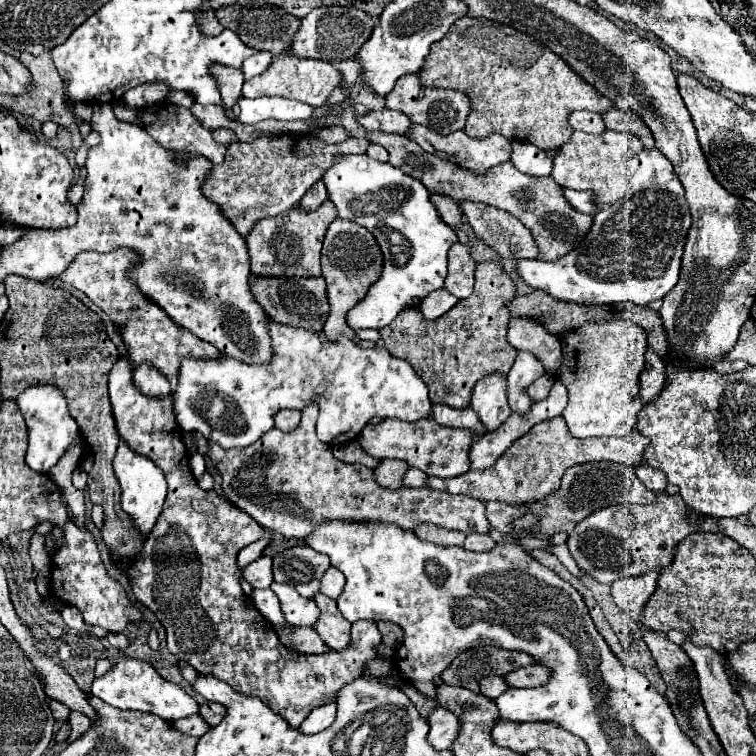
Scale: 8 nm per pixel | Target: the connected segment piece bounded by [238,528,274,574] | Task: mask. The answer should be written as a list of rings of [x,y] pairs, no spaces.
[[[264,528],[264,538],[262,538],[262,540],[258,540],[258,542],[254,542],[254,544],[248,544],[248,546],[244,546],[244,548],[240,550],[240,554],[238,554],[240,574],[242,574],[242,570],[244,570],[250,562],[254,562],[254,560],[258,560],[258,558],[262,556],[264,548],[266,548],[266,546],[270,544],[270,540],[272,540],[272,534],[274,534],[272,528]]]

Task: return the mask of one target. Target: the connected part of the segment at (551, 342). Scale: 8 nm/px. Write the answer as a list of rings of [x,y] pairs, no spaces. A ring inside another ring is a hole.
[[[512,318],[508,324],[508,342],[516,350],[528,350],[536,354],[548,374],[556,374],[556,368],[562,364],[562,350],[558,336],[552,336],[540,322],[534,322],[534,318]]]

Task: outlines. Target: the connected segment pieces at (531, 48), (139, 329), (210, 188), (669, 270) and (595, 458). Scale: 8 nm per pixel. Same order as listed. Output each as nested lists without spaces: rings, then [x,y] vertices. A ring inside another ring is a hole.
[[[460,18],[450,32],[432,46],[430,56],[420,72],[422,84],[436,88],[462,90],[472,100],[472,112],[468,116],[464,132],[472,138],[486,138],[490,134],[502,134],[508,140],[528,140],[542,150],[558,150],[572,136],[572,126],[568,124],[568,114],[574,110],[606,112],[614,104],[598,94],[588,82],[584,82],[558,54],[536,42],[532,36],[514,30],[508,24],[496,24],[482,18]]]
[[[112,250],[108,254],[96,254],[96,252],[82,252],[66,270],[66,274],[60,276],[64,284],[70,284],[72,288],[84,292],[90,302],[94,302],[100,310],[108,314],[108,318],[114,322],[114,326],[120,330],[120,336],[128,348],[128,360],[132,366],[138,364],[150,364],[164,376],[176,376],[178,364],[182,358],[218,358],[220,352],[196,338],[192,332],[180,328],[174,324],[162,310],[152,304],[150,300],[142,298],[134,282],[126,278],[126,270],[132,268],[136,262],[136,254],[130,250]]]
[[[282,134],[276,138],[264,136],[248,144],[234,142],[226,152],[224,162],[214,166],[206,176],[202,194],[222,210],[222,216],[238,230],[240,236],[248,236],[258,220],[278,216],[298,206],[306,190],[322,178],[338,154],[364,152],[366,140],[362,138],[348,138],[340,144],[328,144],[312,134]]]
[[[642,148],[634,158],[630,158],[630,170],[644,174],[644,186],[632,198],[618,200],[614,206],[596,212],[592,228],[584,236],[578,248],[558,258],[556,262],[518,260],[518,272],[528,286],[544,290],[558,300],[578,302],[578,304],[610,304],[610,302],[650,304],[656,298],[664,298],[664,294],[668,294],[674,288],[680,274],[680,256],[684,250],[686,234],[692,224],[684,188],[676,178],[668,158],[656,148]]]
[[[556,416],[552,420],[544,420],[536,424],[526,436],[516,440],[498,460],[494,466],[486,470],[470,470],[454,478],[430,478],[430,488],[444,490],[450,494],[466,494],[472,498],[478,498],[482,502],[498,500],[506,504],[524,504],[532,500],[542,500],[544,496],[558,490],[562,474],[566,468],[584,464],[584,462],[618,462],[626,466],[636,466],[642,462],[642,452],[650,444],[650,440],[638,430],[632,430],[624,438],[574,438],[568,432],[568,426],[562,416]]]

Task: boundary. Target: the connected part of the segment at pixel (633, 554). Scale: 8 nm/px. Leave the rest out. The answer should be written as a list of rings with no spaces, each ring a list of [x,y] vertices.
[[[660,492],[654,504],[618,504],[602,508],[584,518],[568,536],[568,548],[578,566],[602,584],[612,584],[618,578],[640,576],[646,570],[662,570],[670,566],[674,558],[674,546],[694,530],[720,532],[718,522],[712,516],[704,516],[702,524],[690,524],[686,520],[686,504],[680,494]]]

